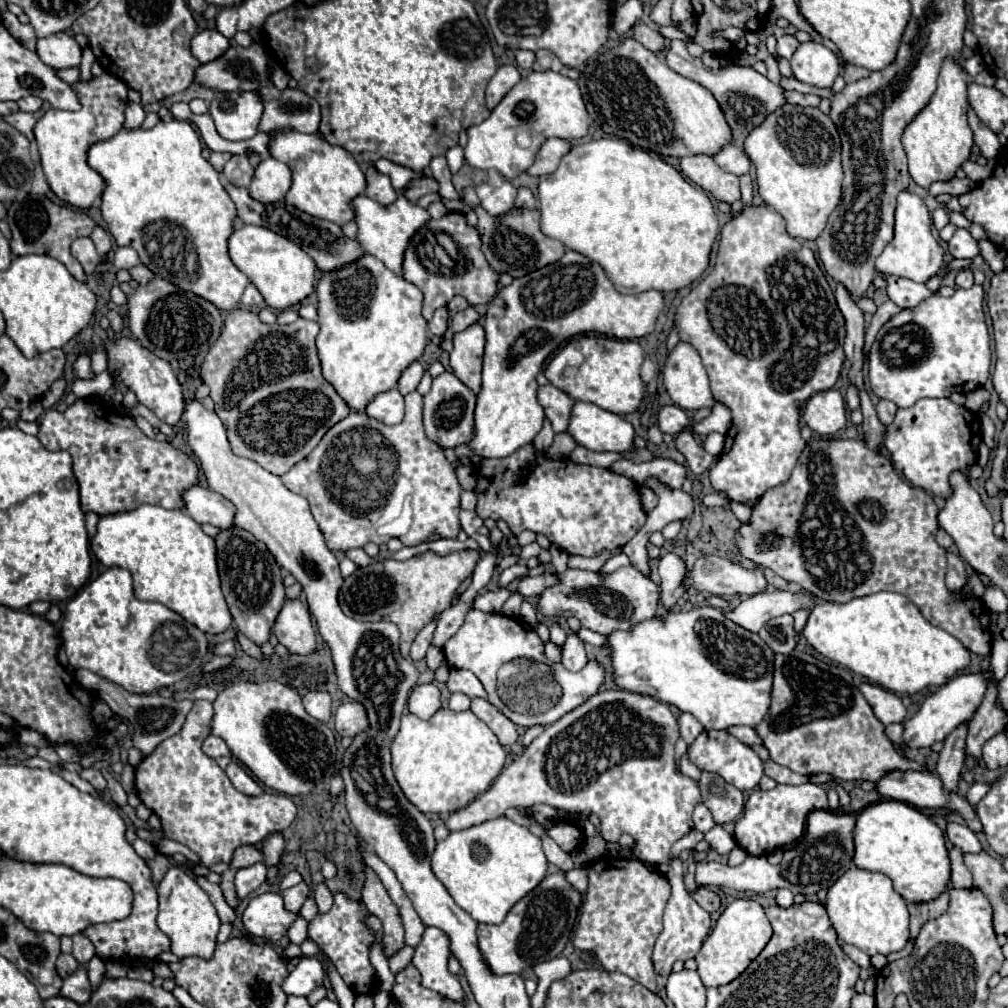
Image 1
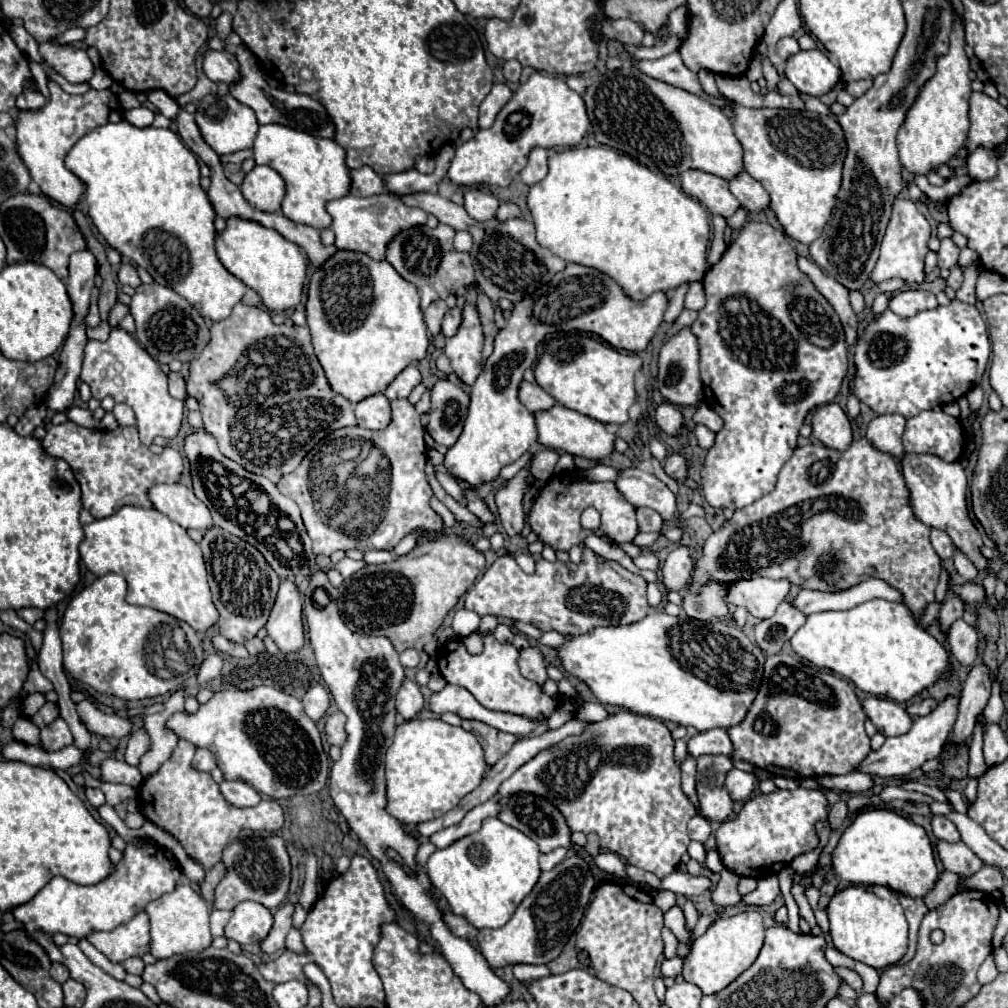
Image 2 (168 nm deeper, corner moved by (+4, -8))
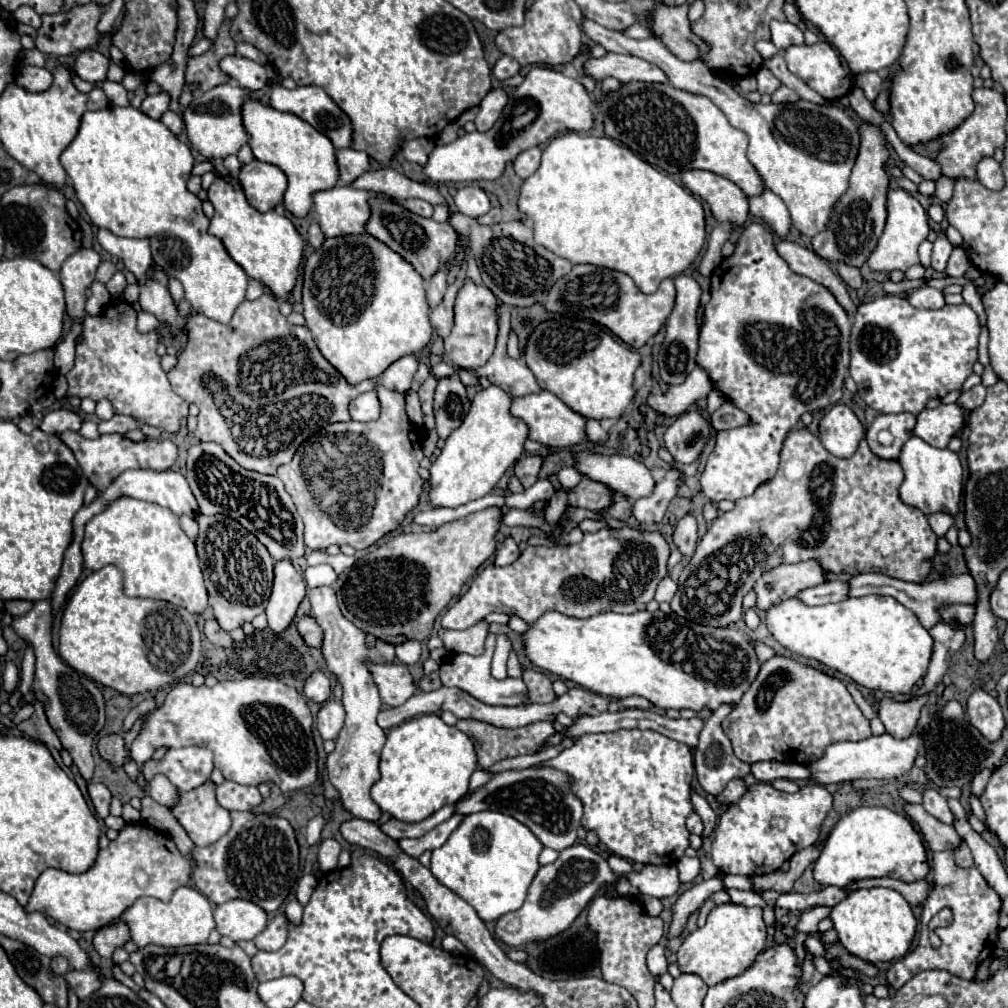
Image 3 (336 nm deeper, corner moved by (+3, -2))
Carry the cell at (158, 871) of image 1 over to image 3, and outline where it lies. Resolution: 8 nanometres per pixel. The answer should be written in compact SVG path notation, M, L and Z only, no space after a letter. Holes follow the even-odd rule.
M142 822L126 824L86 872L70 874L58 868L46 868L34 886L26 910L38 910L78 932L100 930L106 922L118 920L140 896L154 896L168 902L176 888L190 882L190 876L192 862L180 854L172 838Z

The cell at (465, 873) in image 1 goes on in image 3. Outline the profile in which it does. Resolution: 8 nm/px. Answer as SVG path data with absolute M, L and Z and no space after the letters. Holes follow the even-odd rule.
M476 812L462 820L446 844L432 850L430 870L442 886L464 898L488 922L524 904L528 886L540 868L538 856L542 848L542 842L530 828L516 818L500 812Z

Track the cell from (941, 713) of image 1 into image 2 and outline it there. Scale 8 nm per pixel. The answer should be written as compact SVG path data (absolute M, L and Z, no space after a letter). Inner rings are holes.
M945 696L933 712L913 720L913 726L907 734L897 736L897 738L887 738L885 744L877 752L869 752L867 760L863 760L859 770L867 772L867 774L873 774L873 776L893 778L893 776L905 776L905 774L921 768L925 760L937 758L941 754L941 750L947 744L947 738L953 730L957 712L959 712L959 698L957 696Z

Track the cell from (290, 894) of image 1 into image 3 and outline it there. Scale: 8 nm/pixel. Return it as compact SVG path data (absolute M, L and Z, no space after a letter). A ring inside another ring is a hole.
M278 914L274 920L268 922L268 926L254 938L254 944L258 950L266 950L266 952L274 952L280 950L284 946L288 938L288 930L286 930L286 916Z

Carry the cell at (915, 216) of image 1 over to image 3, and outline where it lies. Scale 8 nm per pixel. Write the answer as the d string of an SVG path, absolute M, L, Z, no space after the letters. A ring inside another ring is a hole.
M900 188L888 192L886 210L888 210L886 226L884 226L884 232L882 232L876 248L868 256L868 266L878 272L892 272L892 270L906 272L910 266L918 264L918 246L922 240L926 240L926 236L930 232L928 214L914 196L910 196L906 190L900 190Z

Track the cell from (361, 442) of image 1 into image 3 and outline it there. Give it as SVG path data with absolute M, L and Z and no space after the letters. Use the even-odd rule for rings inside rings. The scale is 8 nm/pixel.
M378 386L382 406L380 418L372 422L338 422L328 424L310 436L294 454L290 464L278 468L276 476L284 482L286 492L296 504L304 522L304 542L310 550L326 550L326 546L348 544L354 550L364 550L384 534L396 530L404 516L418 504L424 480L418 474L422 454L422 438L412 426L404 410L404 394Z

